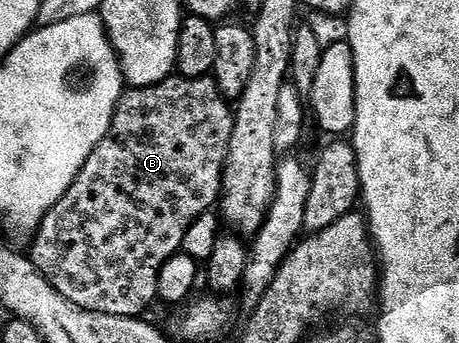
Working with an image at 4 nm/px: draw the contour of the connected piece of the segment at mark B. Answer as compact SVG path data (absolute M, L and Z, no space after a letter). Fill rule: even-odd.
M171 76L165 78L160 84L155 86L140 86L130 88L118 99L118 104L114 108L114 119L110 125L110 133L88 156L84 168L76 176L76 180L68 188L64 197L52 207L44 216L44 220L38 225L36 233L33 235L34 247L28 250L28 257L36 264L36 268L64 296L64 300L72 300L80 308L88 308L88 312L104 312L108 316L128 316L137 318L145 315L146 309L158 298L158 281L160 272L164 268L166 261L182 249L182 241L188 232L188 228L199 218L207 213L210 206L219 201L222 194L222 173L226 167L226 157L230 151L230 141L232 140L232 128L234 127L234 110L231 103L222 95L218 85L214 83L213 77L204 78L183 78L181 76Z

